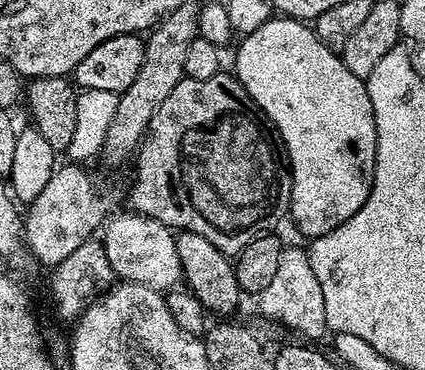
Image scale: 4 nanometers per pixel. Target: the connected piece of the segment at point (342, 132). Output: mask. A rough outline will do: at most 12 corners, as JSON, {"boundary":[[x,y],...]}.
{"boundary":[[306,22],[244,34],[235,76],[275,123],[293,217],[327,235],[367,203],[364,80]]}

